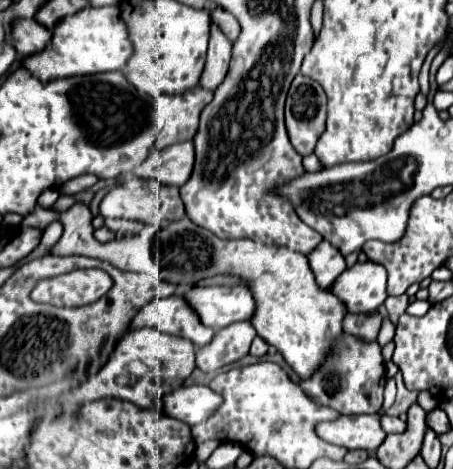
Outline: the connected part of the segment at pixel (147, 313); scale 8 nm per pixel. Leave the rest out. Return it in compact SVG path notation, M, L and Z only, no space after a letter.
M180 295L154 299L148 305L144 305L134 317L130 329L146 325L160 329L162 333L184 337L192 341L196 347L208 345L216 333L214 329L208 329L200 323L196 313L186 305L186 301Z

